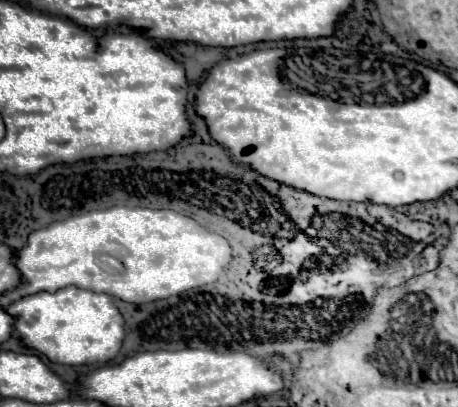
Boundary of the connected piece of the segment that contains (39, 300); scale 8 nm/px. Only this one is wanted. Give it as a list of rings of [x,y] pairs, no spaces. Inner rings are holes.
[[[67,286],[57,292],[37,292],[25,296],[7,308],[13,314],[13,330],[21,344],[37,350],[55,364],[81,366],[109,362],[117,356],[123,342],[123,318],[109,294],[97,294]]]

